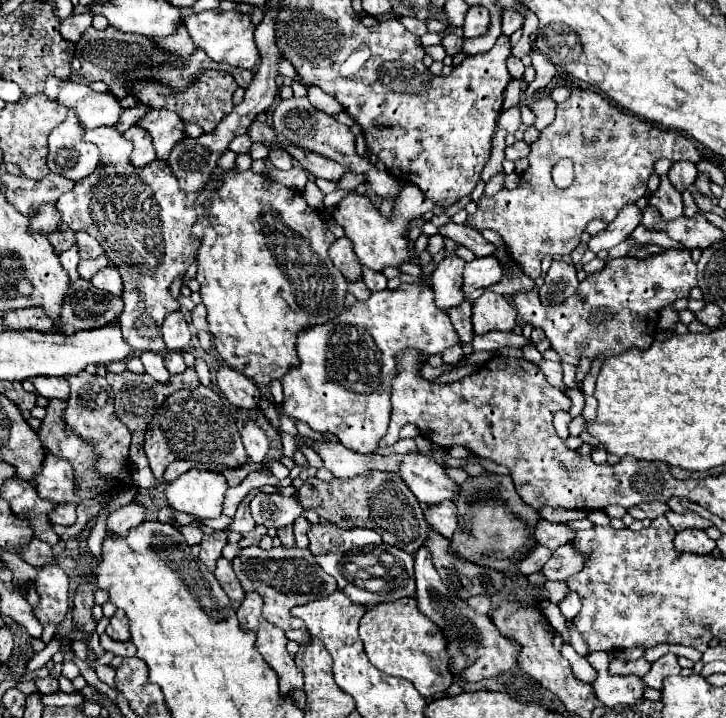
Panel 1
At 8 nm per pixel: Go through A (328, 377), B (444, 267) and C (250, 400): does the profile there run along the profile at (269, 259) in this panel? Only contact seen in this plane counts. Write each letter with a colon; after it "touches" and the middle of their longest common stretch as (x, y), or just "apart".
A: touches (298, 334)
B: apart
C: touches (241, 373)

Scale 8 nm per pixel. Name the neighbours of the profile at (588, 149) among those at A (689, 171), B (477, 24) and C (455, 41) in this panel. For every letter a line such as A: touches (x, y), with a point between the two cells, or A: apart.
A: touches (685, 160)
B: apart
C: apart

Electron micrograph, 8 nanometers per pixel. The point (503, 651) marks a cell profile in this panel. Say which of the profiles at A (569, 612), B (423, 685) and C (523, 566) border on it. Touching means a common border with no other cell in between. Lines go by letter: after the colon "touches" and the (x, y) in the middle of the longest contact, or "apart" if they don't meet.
A: apart
B: touches (440, 631)
C: apart

